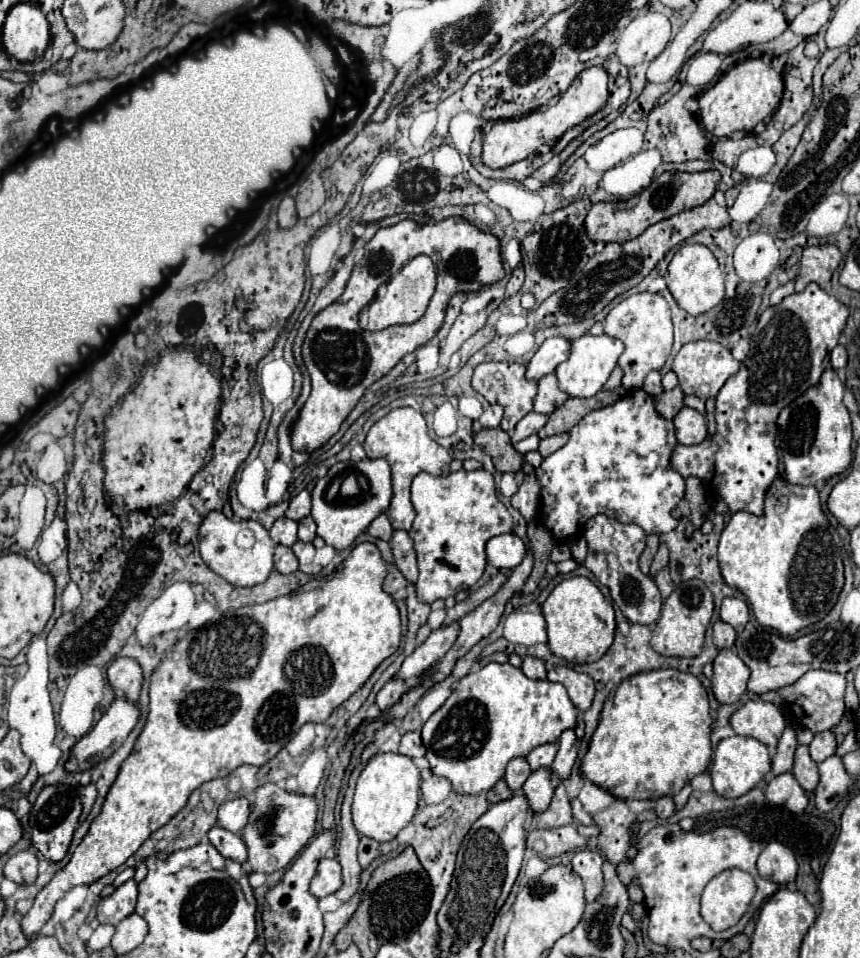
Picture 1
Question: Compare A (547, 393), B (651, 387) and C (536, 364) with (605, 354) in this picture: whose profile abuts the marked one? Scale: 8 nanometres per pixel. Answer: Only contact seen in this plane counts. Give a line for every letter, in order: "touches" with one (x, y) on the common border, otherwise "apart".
A: touches (559, 386)
B: apart
C: touches (567, 358)

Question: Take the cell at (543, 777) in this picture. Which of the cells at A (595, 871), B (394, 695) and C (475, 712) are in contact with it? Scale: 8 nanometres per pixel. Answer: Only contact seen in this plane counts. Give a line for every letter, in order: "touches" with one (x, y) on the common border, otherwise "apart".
A: apart
B: apart
C: apart

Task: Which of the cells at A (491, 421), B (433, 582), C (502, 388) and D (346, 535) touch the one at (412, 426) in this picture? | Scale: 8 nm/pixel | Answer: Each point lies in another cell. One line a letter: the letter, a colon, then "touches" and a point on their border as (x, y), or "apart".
A: apart
B: touches (410, 491)
C: apart
D: touches (390, 477)

